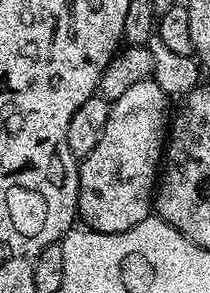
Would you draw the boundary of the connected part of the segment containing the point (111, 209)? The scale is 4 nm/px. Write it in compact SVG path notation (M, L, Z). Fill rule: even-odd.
M152 78L136 81L122 96L113 101L104 130L96 140L96 146L88 152L88 156L84 156L78 162L76 214L85 229L115 234L151 217L156 179L164 162L164 147L168 137L168 105L170 99Z

